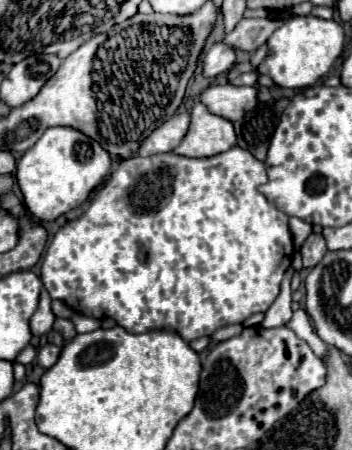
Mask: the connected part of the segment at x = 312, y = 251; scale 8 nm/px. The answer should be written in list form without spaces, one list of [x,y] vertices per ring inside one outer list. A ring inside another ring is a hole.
[[[310,234],[308,240],[304,242],[300,254],[302,254],[302,262],[304,262],[304,268],[314,268],[322,256],[326,254],[326,244],[324,244],[324,238],[322,234]]]

